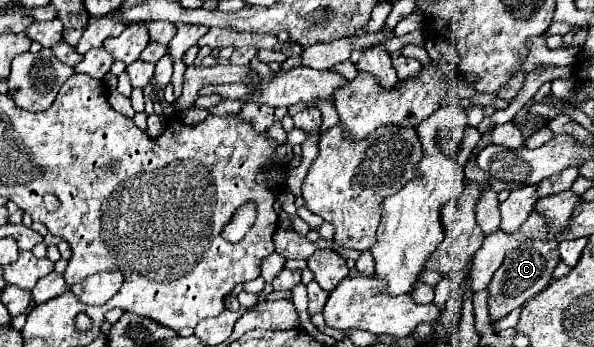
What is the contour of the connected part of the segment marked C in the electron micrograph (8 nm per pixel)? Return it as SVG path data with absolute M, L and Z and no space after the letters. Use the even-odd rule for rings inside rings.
M529 239L525 243L525 247L519 247L519 249L513 249L507 253L503 265L495 271L495 275L487 287L491 325L495 325L499 319L507 317L513 309L527 303L531 297L535 297L539 291L543 291L551 283L551 273L553 273L555 265L559 263L557 245L559 245L557 239L551 239L551 241Z

